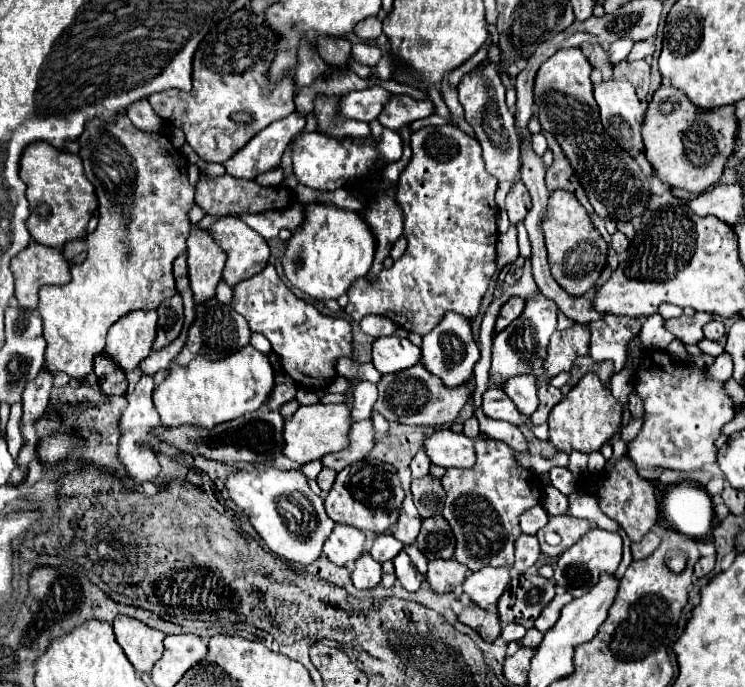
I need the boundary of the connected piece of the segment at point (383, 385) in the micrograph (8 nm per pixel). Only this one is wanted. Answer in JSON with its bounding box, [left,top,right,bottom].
[374,364,474,424]

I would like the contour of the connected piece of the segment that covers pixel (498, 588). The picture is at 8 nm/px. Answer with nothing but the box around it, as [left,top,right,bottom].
[462,566,510,608]

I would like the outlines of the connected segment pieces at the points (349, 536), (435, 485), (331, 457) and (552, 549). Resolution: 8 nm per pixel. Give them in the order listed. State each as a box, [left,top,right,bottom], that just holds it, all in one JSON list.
[[324,524,364,566],[412,474,446,518],[322,418,374,472],[538,516,590,556]]

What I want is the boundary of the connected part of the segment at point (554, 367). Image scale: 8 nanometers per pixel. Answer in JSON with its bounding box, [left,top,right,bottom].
[544,324,590,378]

